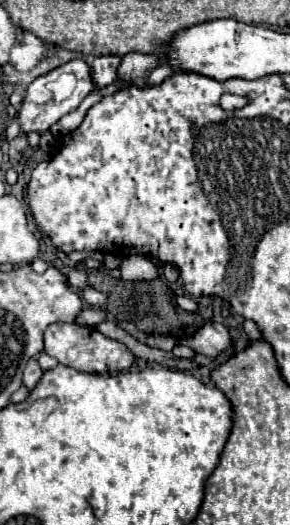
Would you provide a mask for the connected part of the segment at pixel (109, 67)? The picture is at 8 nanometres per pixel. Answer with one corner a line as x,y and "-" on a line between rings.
101,55
101,57
91,57
89,59
95,89
103,89
103,87
115,83
119,61
121,59
115,57
115,55

